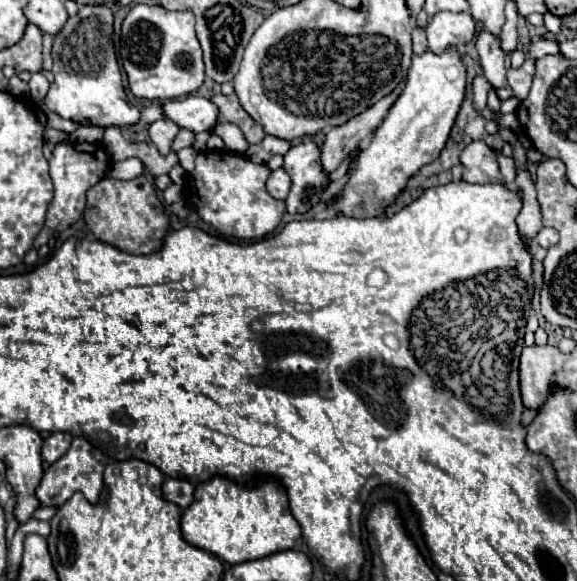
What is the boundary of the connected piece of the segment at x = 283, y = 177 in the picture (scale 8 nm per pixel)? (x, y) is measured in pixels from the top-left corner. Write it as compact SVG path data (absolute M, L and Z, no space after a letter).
M276 169L276 171L272 171L272 175L268 179L268 193L274 199L286 199L290 185L292 185L290 175L284 169Z

